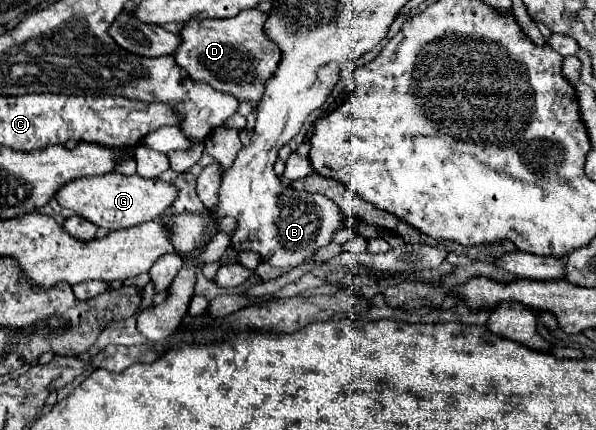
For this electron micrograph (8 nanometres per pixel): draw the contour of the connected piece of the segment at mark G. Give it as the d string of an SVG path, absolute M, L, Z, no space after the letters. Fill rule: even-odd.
M113 171L105 175L75 179L67 183L65 189L59 189L57 193L57 201L63 207L73 209L77 215L109 231L127 229L137 223L163 217L177 197L179 197L179 189L173 183L165 183L161 179L145 179L139 175L127 177L121 173L113 173Z

